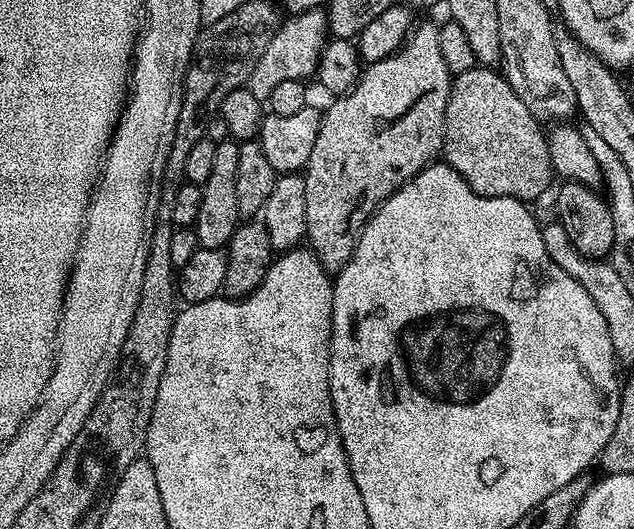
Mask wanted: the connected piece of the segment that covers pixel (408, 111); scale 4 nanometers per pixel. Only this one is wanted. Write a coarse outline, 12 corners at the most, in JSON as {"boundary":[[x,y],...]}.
{"boundary":[[437,22],[323,110],[306,241],[350,259],[441,156],[454,77]]}

